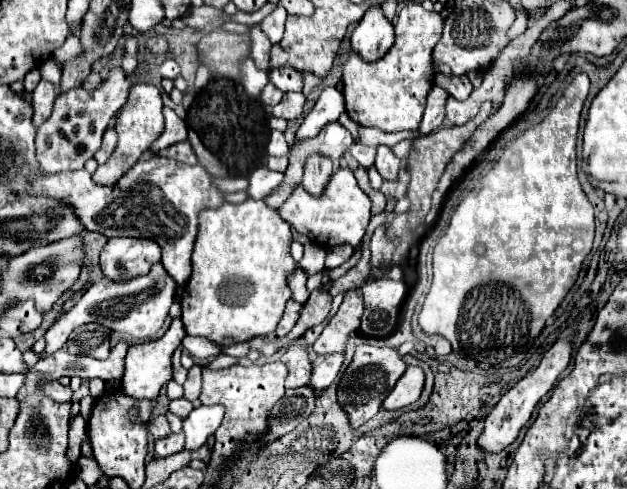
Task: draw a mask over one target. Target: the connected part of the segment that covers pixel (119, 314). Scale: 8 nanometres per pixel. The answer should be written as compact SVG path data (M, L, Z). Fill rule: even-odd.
M156 263L148 275L144 275L140 279L132 279L128 283L112 283L110 279L102 279L100 283L92 285L84 293L84 297L62 319L58 319L56 325L52 325L46 331L46 335L44 335L46 347L40 353L40 359L50 357L58 349L62 349L68 335L76 327L80 327L84 323L90 323L90 321L100 323L100 325L108 327L110 331L120 331L120 333L130 335L130 337L140 339L140 341L152 339L158 333L158 329L164 325L168 309L174 301L174 289L176 289L176 283L166 273L162 263Z

